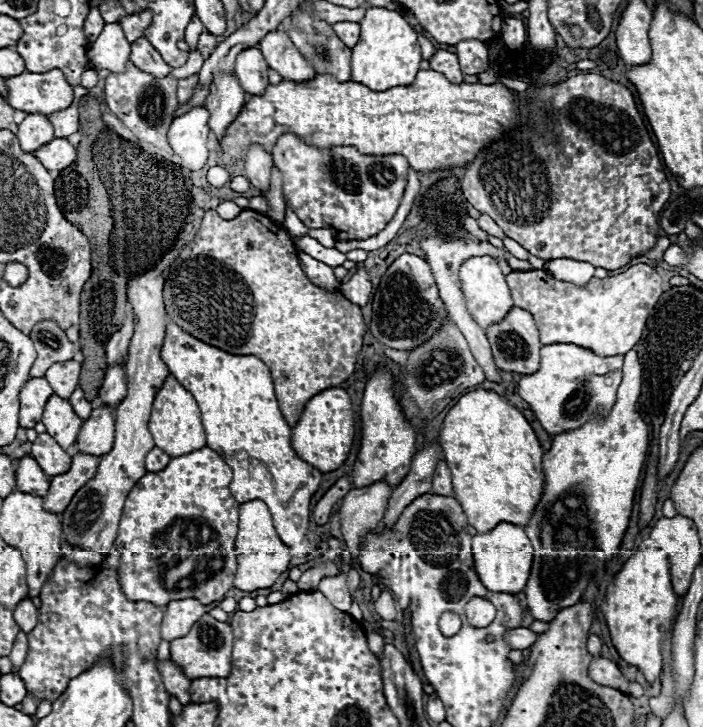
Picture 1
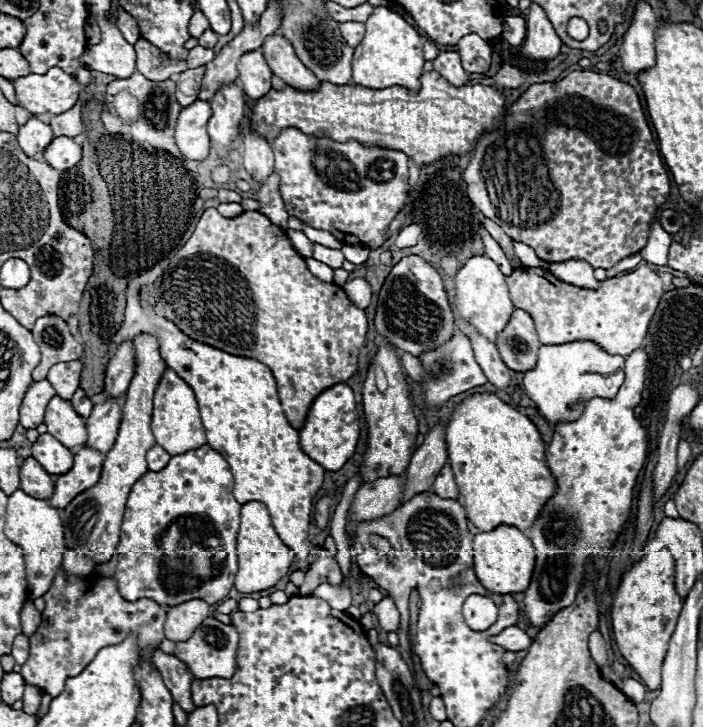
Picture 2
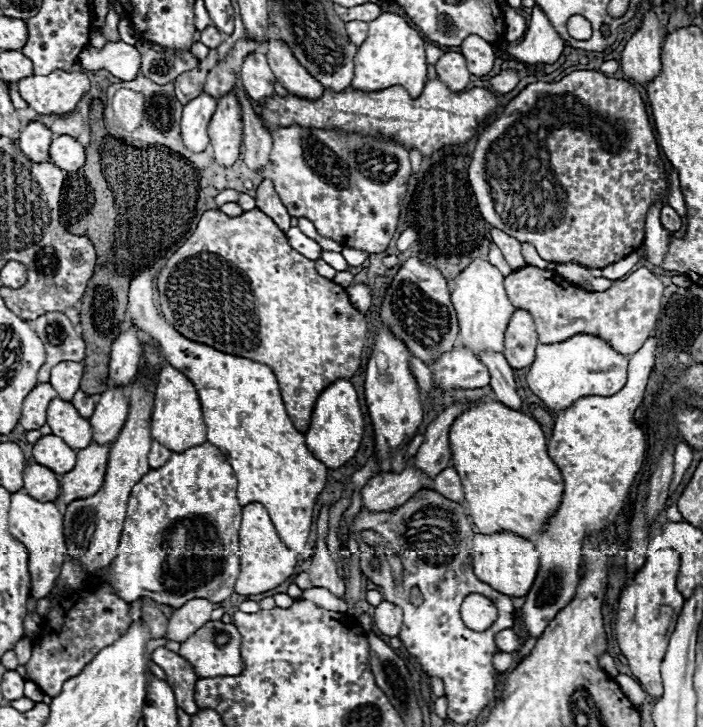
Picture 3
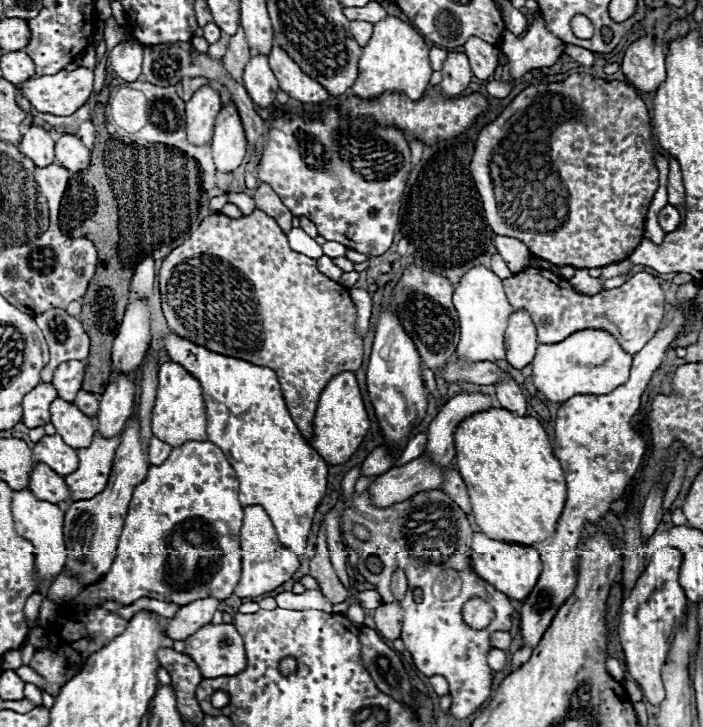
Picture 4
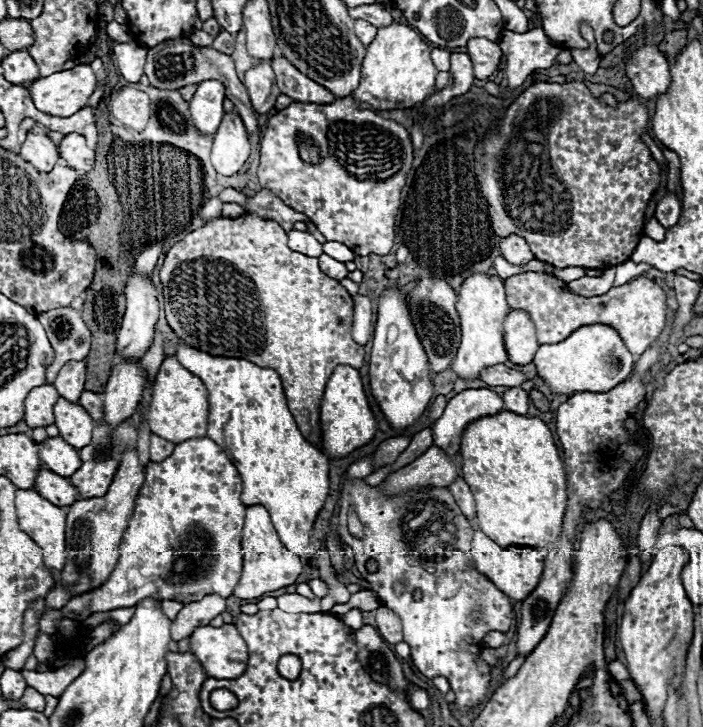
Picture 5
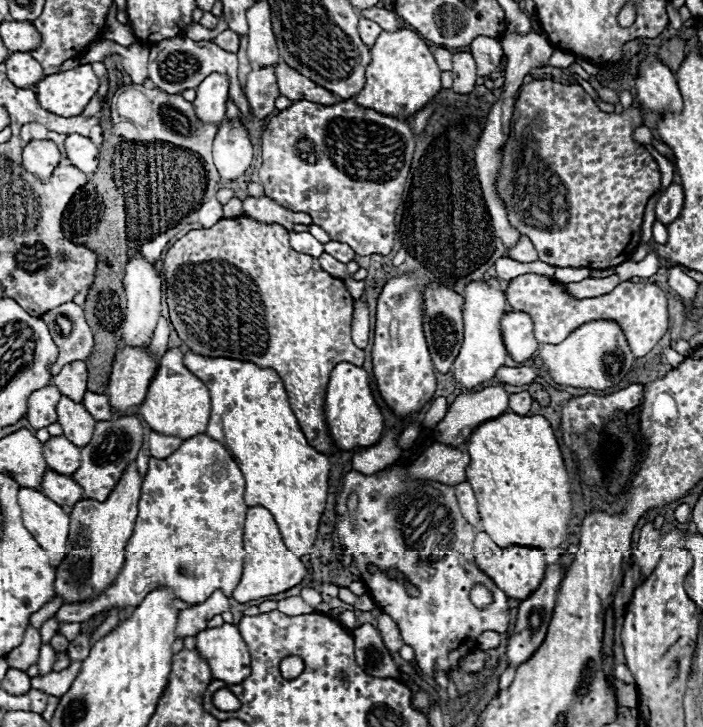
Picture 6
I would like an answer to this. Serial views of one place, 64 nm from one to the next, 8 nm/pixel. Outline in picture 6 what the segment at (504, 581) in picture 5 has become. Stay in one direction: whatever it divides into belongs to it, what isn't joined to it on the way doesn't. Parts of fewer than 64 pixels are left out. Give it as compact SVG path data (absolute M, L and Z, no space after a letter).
M480 532L476 536L474 560L476 560L478 568L484 570L498 584L498 588L504 590L506 596L514 598L514 600L526 600L534 592L534 588L538 588L538 584L542 582L544 572L546 572L546 558L540 550L526 548L526 546L498 548L486 532Z

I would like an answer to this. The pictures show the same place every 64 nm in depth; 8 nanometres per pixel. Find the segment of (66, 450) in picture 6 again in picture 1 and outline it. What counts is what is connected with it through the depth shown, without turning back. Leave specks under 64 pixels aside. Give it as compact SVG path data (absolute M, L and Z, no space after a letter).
M38 434L38 438L32 442L30 456L36 458L40 468L48 476L58 476L62 472L68 472L72 464L72 456L64 448L60 448L60 444L50 434Z

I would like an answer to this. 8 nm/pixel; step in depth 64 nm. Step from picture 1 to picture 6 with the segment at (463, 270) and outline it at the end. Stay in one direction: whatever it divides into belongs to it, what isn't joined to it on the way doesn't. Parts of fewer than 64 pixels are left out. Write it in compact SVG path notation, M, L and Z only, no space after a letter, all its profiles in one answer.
M478 280L470 282L466 286L466 296L464 296L464 342L460 348L458 358L452 364L452 374L454 380L464 388L464 390L474 390L478 384L490 382L498 368L504 366L508 352L502 342L500 334L500 318L506 312L506 298L504 292L498 284L498 280Z

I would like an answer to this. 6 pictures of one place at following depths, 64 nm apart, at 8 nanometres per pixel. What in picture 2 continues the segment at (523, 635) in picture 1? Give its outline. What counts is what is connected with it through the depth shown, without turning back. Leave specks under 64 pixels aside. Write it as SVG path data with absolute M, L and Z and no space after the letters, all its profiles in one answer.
M510 626L510 628L502 630L502 632L500 632L498 636L494 636L492 640L494 640L498 646L502 646L504 650L510 650L510 652L526 650L526 648L532 644L530 636L528 636L524 630L516 628L516 626Z

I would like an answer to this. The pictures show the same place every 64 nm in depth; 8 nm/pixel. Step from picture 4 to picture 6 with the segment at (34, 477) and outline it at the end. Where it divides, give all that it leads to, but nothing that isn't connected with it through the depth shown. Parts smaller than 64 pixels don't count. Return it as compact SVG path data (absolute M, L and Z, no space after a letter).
M48 470L44 474L42 492L46 492L46 496L50 496L50 500L54 500L56 504L62 504L62 506L74 506L76 502L84 500L84 490L76 480L72 480L70 476L56 474L52 470Z

